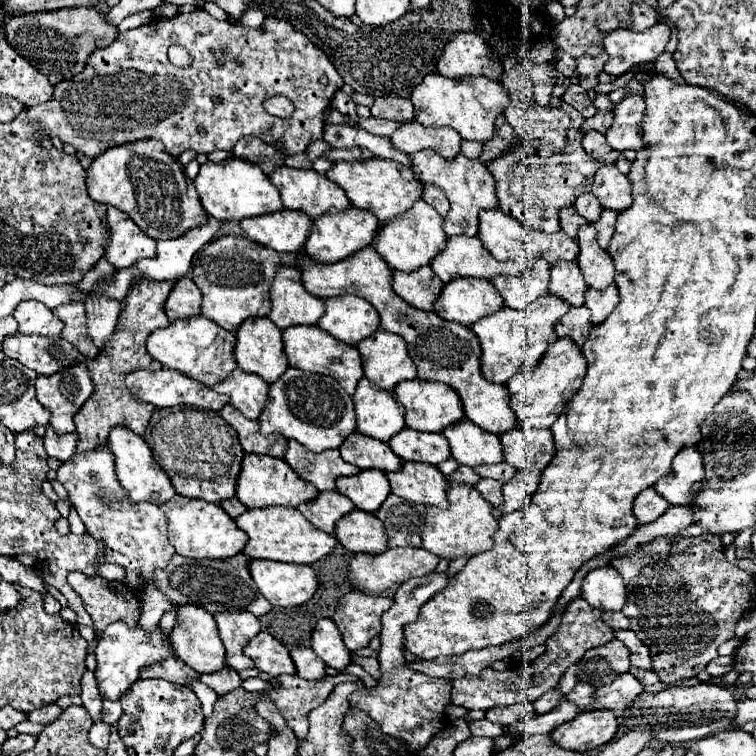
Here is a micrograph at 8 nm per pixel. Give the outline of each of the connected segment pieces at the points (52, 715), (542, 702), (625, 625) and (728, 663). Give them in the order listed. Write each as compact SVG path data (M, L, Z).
M48 705L48 707L42 707L42 709L36 709L28 715L28 721L32 723L42 723L42 725L48 725L52 721L56 721L60 717L62 709L58 705Z
M556 687L556 689L550 689L548 693L544 693L540 699L536 699L534 701L534 713L538 713L538 715L542 715L542 713L548 713L550 709L554 709L554 707L558 707L560 705L560 701L562 701L562 691Z
M602 613L602 621L610 627L610 629L630 629L630 621L628 617L624 617L624 613Z
M716 657L706 665L706 673L712 677L722 677L728 671L732 671L732 657Z

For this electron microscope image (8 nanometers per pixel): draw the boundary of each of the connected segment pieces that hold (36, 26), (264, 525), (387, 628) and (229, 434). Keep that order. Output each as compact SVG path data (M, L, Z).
M76 7L76 9L56 9L28 15L6 15L4 17L4 35L8 45L18 51L24 59L28 59L38 71L42 71L52 85L72 79L78 75L90 53L98 47L108 47L116 37L116 27L104 21L104 15L92 7Z
M266 507L266 509L252 509L244 511L236 525L250 537L244 547L244 555L250 559L268 559L268 561L282 561L282 563L298 563L298 565L312 565L318 559L332 553L336 547L336 539L306 521L298 509L288 507Z
M428 573L424 577L416 577L404 585L394 595L394 605L382 617L382 631L380 631L380 671L382 679L378 681L376 689L360 689L352 695L350 705L364 709L374 721L380 723L382 733L388 733L396 739L404 739L412 753L418 753L428 741L446 727L448 719L444 709L450 705L450 681L448 679L434 679L424 673L418 673L408 667L404 659L404 625L414 623L418 619L418 609L436 593L440 593L448 581L452 579L450 573Z
M186 407L156 409L144 441L152 449L156 463L170 477L176 493L210 503L220 503L234 497L244 451L238 443L236 431L214 411Z

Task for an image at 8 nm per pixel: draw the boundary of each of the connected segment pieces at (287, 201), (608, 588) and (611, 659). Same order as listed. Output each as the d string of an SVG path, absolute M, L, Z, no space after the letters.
M280 167L274 173L270 173L270 181L276 185L276 189L280 191L282 203L286 209L298 209L304 211L310 219L316 219L328 211L334 209L346 209L350 205L344 189L340 185L334 185L332 181L328 181L326 175L320 175L312 169L294 169L294 167Z
M612 565L590 571L582 581L580 595L600 611L622 611L626 603L626 587L622 575Z
M612 639L600 647L588 649L578 667L578 679L592 687L610 685L618 675L630 669L630 653L624 643Z

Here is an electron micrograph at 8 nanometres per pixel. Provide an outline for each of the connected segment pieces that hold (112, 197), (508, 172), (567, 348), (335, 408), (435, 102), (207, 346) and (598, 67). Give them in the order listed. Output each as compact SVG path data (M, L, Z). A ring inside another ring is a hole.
M142 139L128 145L116 145L96 157L86 173L86 187L96 203L112 205L128 213L130 219L156 241L180 237L208 221L208 213L200 205L194 183L158 141Z
M572 129L568 137L568 147L564 147L562 153L554 155L550 163L542 163L536 155L524 153L526 149L510 149L504 155L490 161L486 167L496 179L496 193L500 201L500 209L514 219L518 219L524 229L540 229L546 233L560 231L560 217L558 211L562 207L568 207L574 203L574 199L580 193L586 193L592 189L592 177L600 165L615 164L620 152L610 151L601 160L592 159L580 145L582 133L580 129Z
M564 337L558 339L548 353L544 353L540 367L532 369L532 373L524 371L512 377L506 387L510 391L510 407L516 413L520 429L548 429L562 413L568 399L578 393L584 375L586 359L580 353L580 347L572 339Z
M290 367L274 383L270 383L268 401L258 417L258 423L262 435L278 433L286 439L296 439L316 453L338 449L340 443L356 431L354 403L344 387L340 387L340 383L330 375L308 373L294 367Z
M432 73L424 77L424 81L412 93L416 121L424 127L452 127L460 133L462 139L472 141L488 141L494 133L494 121L508 105L508 93L502 89L498 81L486 77L466 77L462 81L448 79L440 73Z
M194 315L190 319L176 319L168 327L152 331L152 335L146 341L146 347L150 357L162 363L162 367L180 371L208 387L214 387L236 369L234 341L236 335L232 331L220 329L214 321L206 319L204 315Z
M602 53L598 57L578 57L576 59L576 69L580 73L580 85L586 91L598 85L598 75L602 73L606 61L608 61L608 53Z

